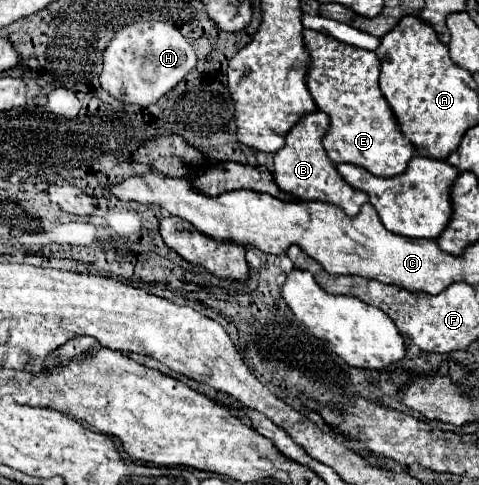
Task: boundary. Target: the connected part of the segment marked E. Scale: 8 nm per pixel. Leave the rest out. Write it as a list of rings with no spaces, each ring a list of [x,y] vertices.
[[[303,29],[303,43],[311,55],[307,89],[317,105],[331,119],[323,147],[333,163],[353,163],[373,175],[393,177],[407,169],[415,147],[401,137],[399,125],[379,89],[379,59],[373,51],[345,45],[329,35]]]

